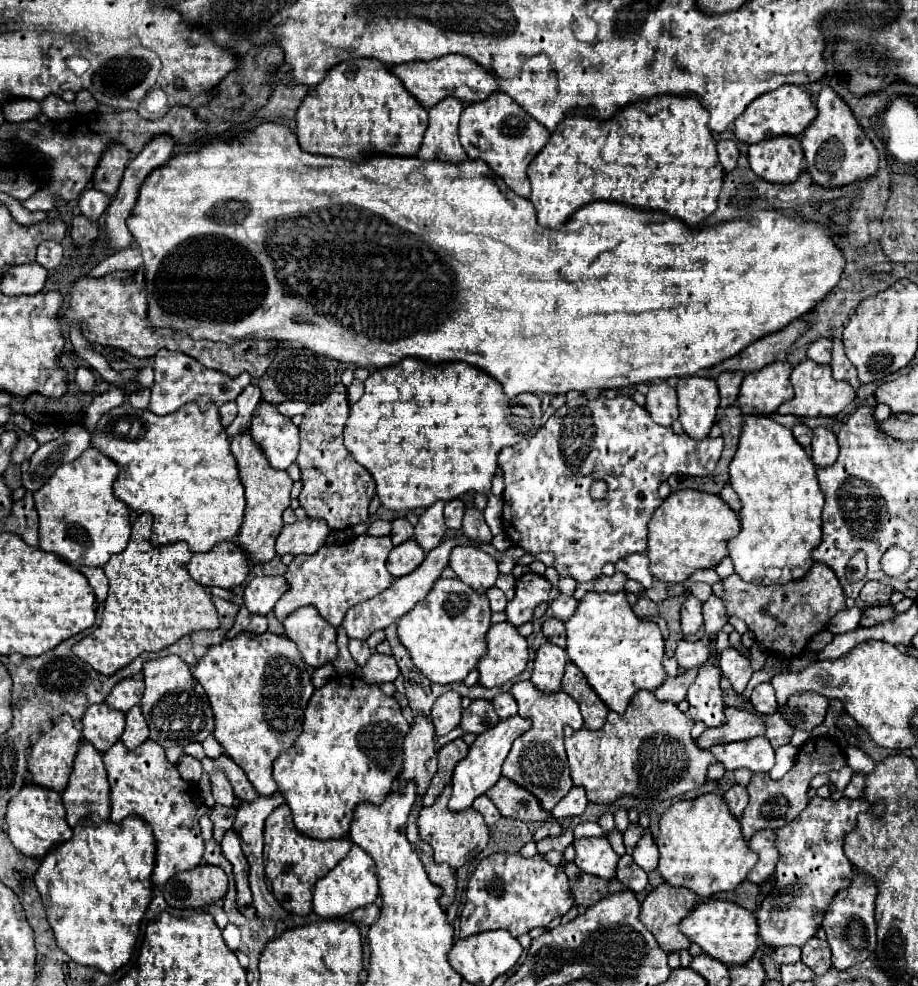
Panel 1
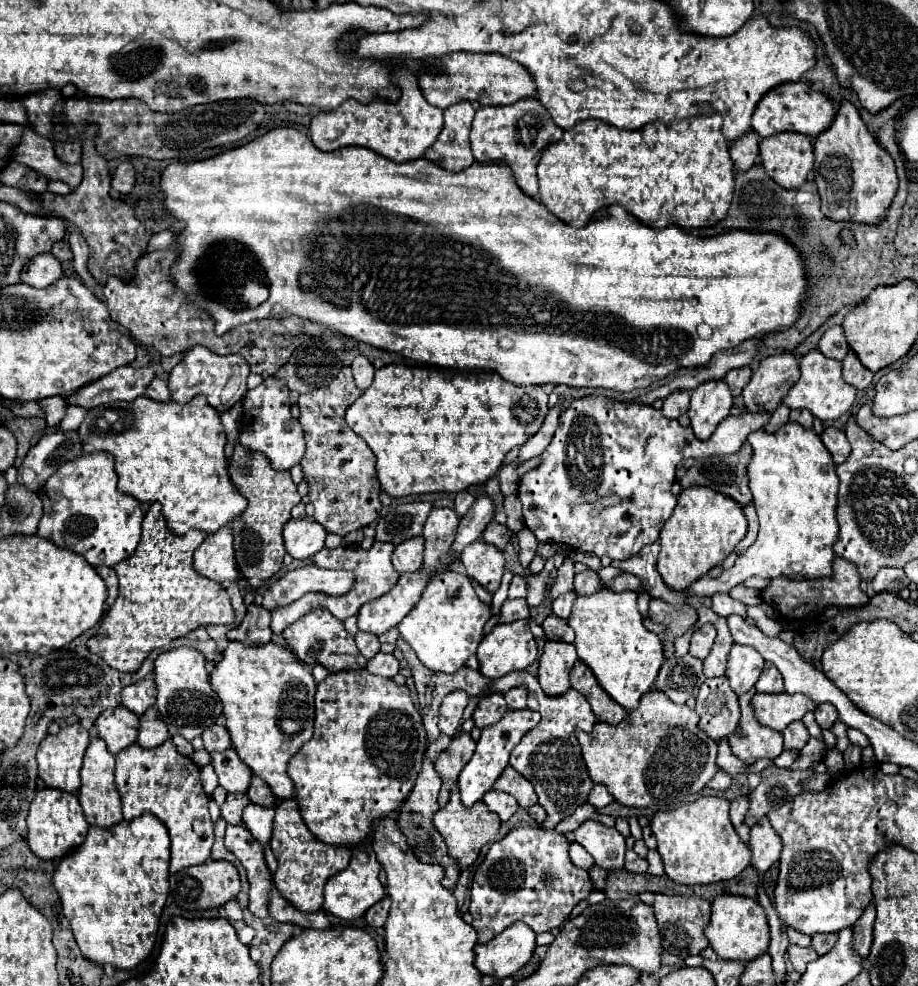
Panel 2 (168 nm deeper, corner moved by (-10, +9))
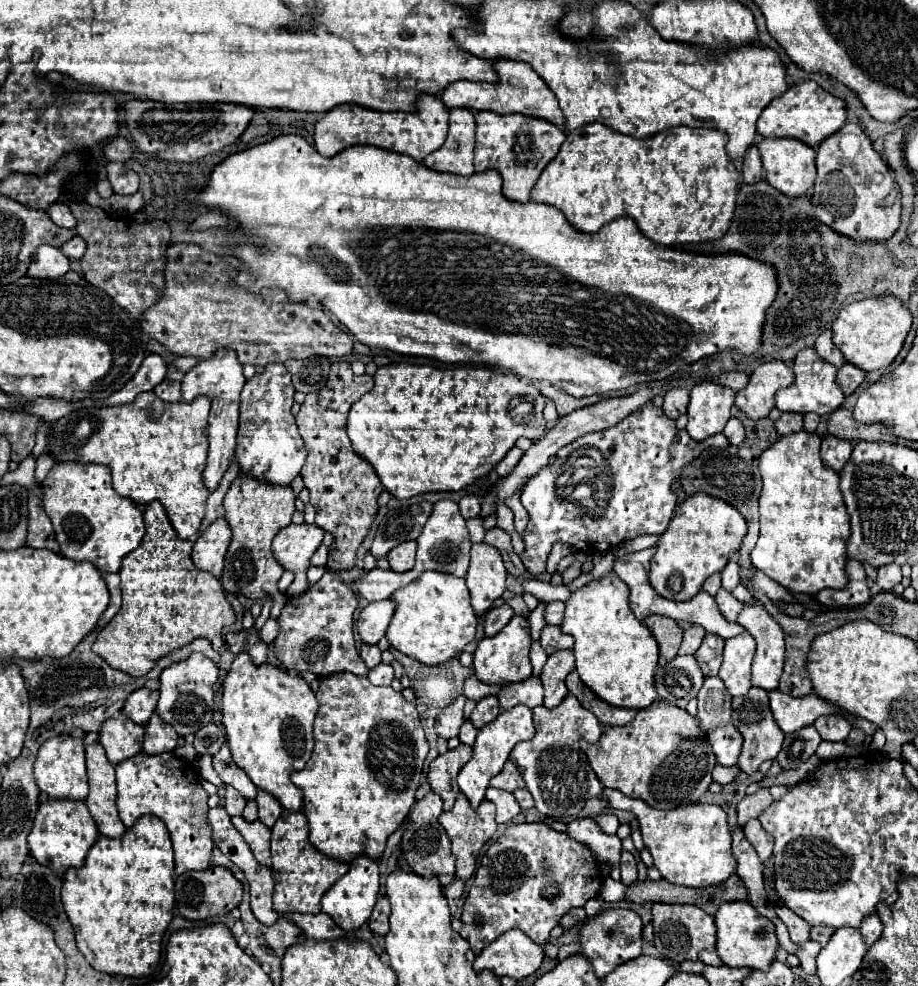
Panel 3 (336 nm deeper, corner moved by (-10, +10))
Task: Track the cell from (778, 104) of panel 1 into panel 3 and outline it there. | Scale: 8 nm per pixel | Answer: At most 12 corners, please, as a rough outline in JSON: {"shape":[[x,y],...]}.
{"shape":[[815,81],[789,87],[759,115],[763,137],[817,147],[845,123],[845,101]]}

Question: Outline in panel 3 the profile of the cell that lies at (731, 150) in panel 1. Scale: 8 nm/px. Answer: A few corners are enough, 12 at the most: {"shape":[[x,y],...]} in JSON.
{"shape":[[759,149],[743,155],[743,181],[761,181]]}

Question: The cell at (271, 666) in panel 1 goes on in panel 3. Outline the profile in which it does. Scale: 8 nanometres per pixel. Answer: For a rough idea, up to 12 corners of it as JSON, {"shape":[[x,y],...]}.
{"shape":[[239,653],[221,713],[235,763],[285,809],[313,749],[307,681]]}

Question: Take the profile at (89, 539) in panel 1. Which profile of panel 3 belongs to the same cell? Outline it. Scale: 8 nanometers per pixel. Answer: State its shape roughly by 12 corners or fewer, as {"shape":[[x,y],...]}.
{"shape":[[97,463],[41,483],[59,549],[117,573],[145,533]]}

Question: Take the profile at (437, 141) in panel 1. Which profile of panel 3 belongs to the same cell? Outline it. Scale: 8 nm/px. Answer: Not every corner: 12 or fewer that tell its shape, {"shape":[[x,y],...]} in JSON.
{"shape":[[449,109],[445,143],[423,163],[433,171],[473,173],[475,119]]}

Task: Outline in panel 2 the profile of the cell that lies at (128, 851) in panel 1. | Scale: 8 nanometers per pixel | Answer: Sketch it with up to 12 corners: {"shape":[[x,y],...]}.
{"shape":[[153,814],[89,828],[53,884],[79,950],[133,970],[169,896]]}

